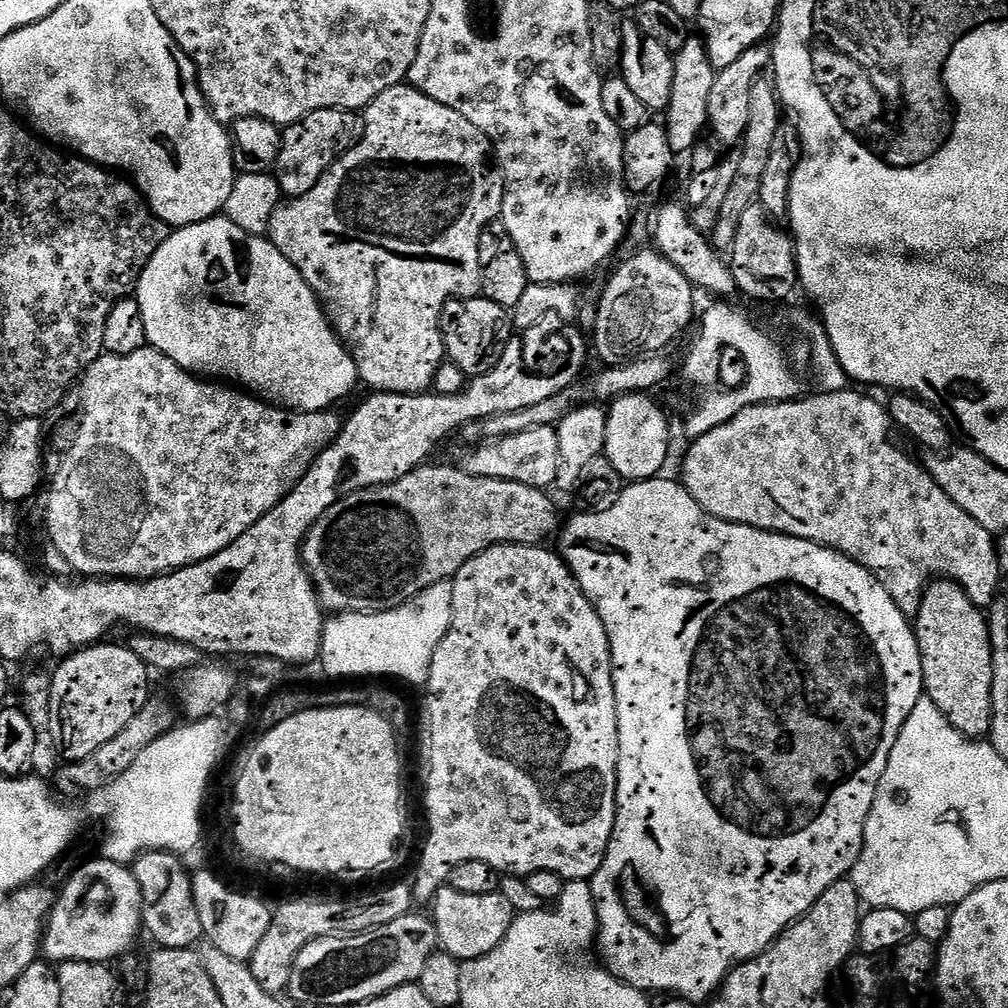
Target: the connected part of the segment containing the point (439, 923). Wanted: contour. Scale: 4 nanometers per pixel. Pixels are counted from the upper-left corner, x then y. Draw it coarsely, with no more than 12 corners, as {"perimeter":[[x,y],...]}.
{"perimeter":[[445,886],[439,947],[461,962],[490,954],[514,919],[501,892]]}

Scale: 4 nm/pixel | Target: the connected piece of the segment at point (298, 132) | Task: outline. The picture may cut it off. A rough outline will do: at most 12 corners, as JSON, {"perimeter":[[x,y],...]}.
{"perimeter":[[314,110],[287,125],[274,169],[281,193],[314,190],[352,149],[361,117]]}

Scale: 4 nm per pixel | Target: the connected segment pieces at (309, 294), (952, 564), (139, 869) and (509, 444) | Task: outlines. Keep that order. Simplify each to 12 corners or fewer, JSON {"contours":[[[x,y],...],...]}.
{"contours":[[[223,215],[141,274],[151,347],[294,412],[356,363],[271,239]],[[854,390],[693,439],[719,520],[991,609],[997,541]],[[175,852],[134,861],[144,928],[160,948],[205,939],[192,876]],[[556,428],[481,443],[465,472],[545,490],[558,478]]]}

